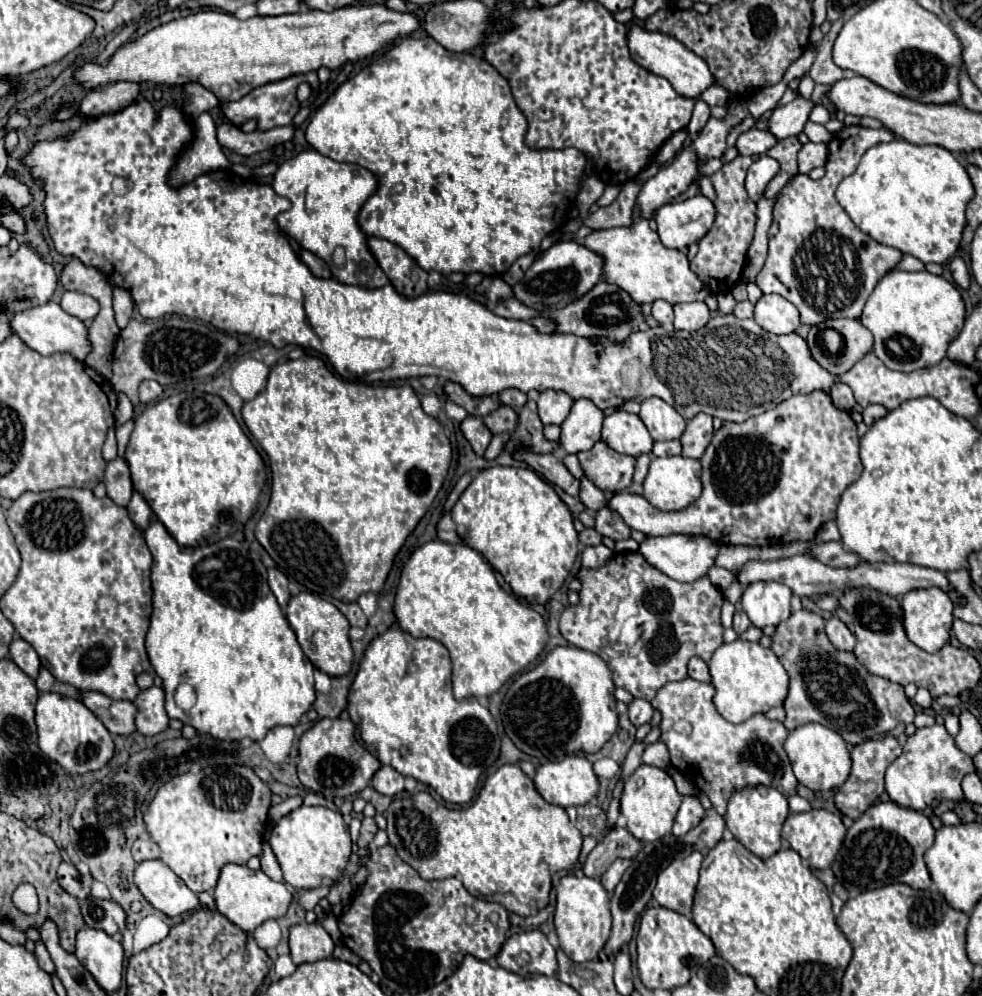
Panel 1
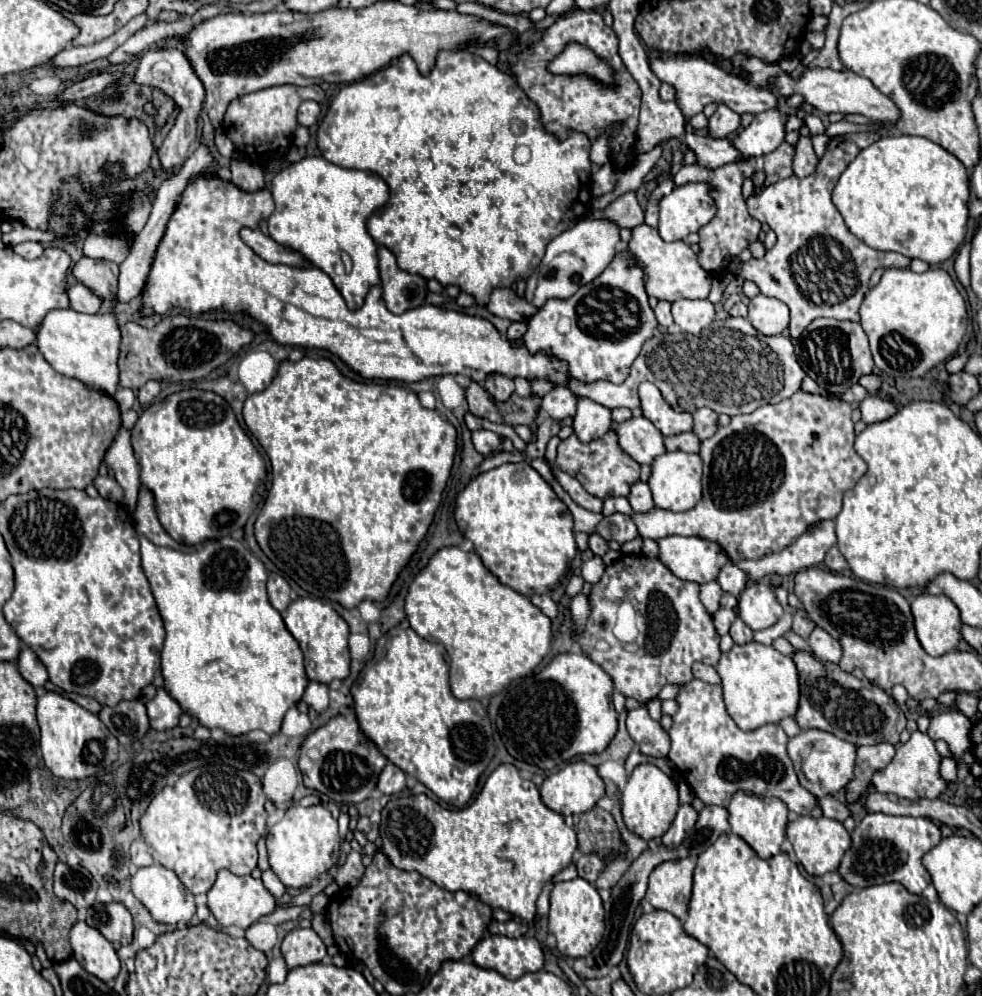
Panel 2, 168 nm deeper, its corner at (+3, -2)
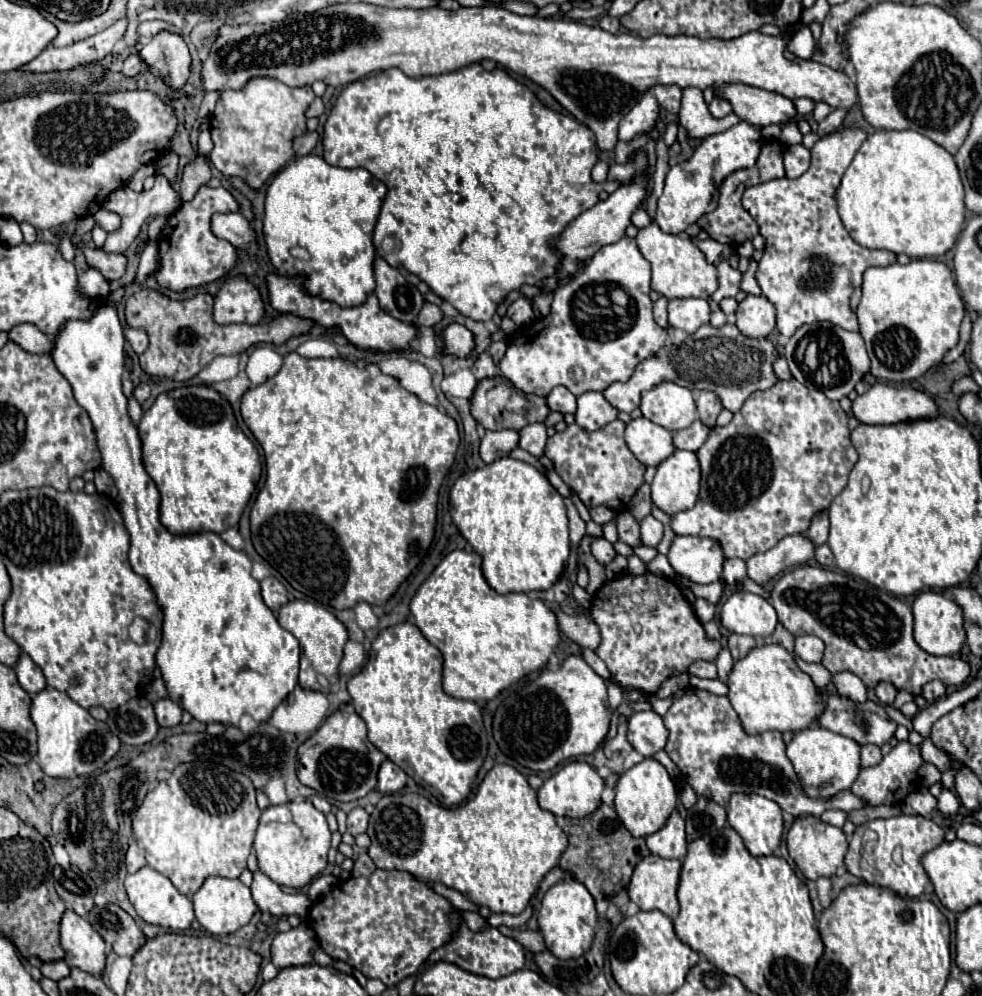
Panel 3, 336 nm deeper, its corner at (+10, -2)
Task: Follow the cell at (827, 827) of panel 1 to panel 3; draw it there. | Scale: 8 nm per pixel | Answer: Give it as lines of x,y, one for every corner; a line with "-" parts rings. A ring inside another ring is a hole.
798,817
786,835
786,845
788,845
790,857
794,859
802,875
814,881
818,877
832,877
838,871
838,867
844,865
844,855
848,849
848,841
842,829
822,823
814,817

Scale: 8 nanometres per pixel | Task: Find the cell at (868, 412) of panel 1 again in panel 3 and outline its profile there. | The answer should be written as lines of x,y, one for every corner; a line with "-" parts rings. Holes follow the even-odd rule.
876,383
864,395
858,395
852,403
852,411
860,423
868,425
890,425
938,415
938,407
930,395
884,383

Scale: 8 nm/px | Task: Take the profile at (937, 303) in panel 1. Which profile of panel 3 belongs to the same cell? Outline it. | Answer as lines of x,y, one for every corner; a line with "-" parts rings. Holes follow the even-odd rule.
914,259
910,261
908,265
900,265
900,263
894,263
890,267
872,267
872,269
866,269
864,273
864,283
862,283
862,299
860,299
860,305
856,309
856,315
858,315
858,325
860,325
860,335
864,337
866,341
866,351
868,351
868,357
872,361
872,367
870,367
870,373
874,377
882,377
882,379
888,379
888,381
896,381
896,383
902,383
902,381
912,381
912,379
918,379
922,377
930,367
938,365
944,355
954,349
958,345
958,331
960,331
960,323
962,323
962,317
964,317
964,303
954,287
954,281
952,281
952,273
950,273
950,267
940,263
940,261
934,261
934,259

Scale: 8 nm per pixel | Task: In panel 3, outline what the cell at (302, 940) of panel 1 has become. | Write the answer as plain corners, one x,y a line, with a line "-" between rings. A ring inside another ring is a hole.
298,925
288,933
278,933
272,941
272,963
278,969
292,965
312,963
312,953
318,947
318,939
308,925

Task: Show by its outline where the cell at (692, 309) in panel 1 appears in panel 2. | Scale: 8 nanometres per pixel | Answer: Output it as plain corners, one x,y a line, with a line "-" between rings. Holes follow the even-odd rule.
679,299
673,303
673,319
685,333
699,335
715,319
715,309
709,299

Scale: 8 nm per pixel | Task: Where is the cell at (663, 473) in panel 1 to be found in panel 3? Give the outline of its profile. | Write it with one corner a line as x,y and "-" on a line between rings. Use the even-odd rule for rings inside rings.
674,451
656,467
652,501
668,515
692,509
700,489
700,465
696,453

